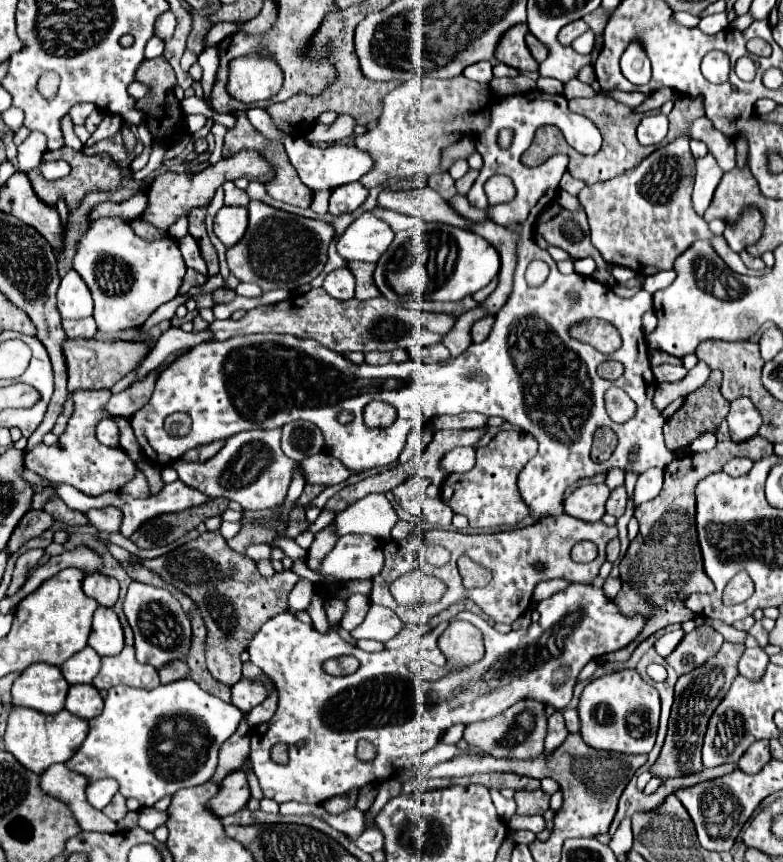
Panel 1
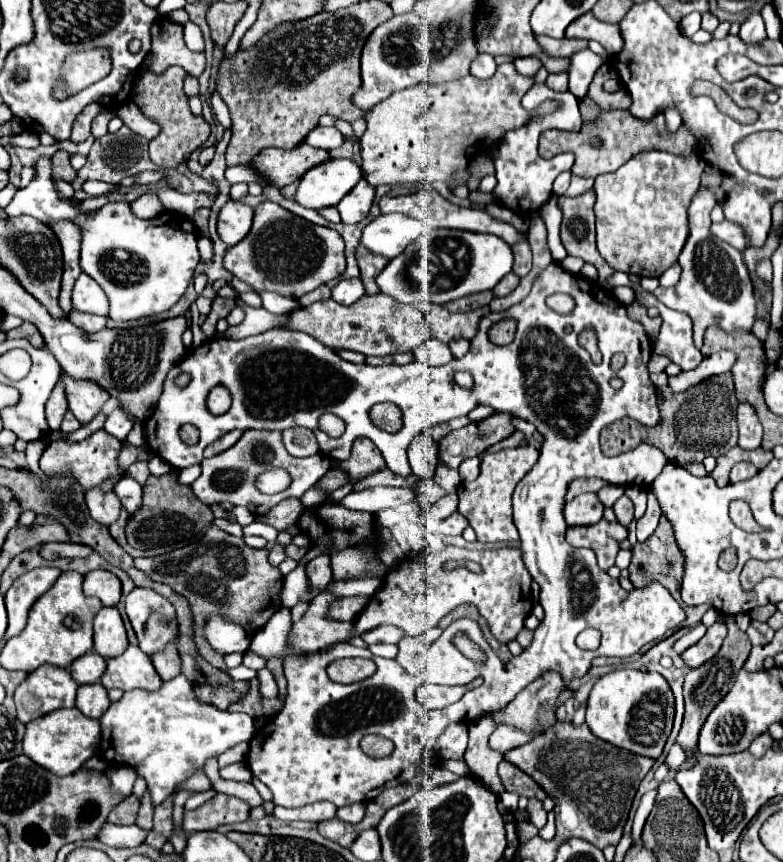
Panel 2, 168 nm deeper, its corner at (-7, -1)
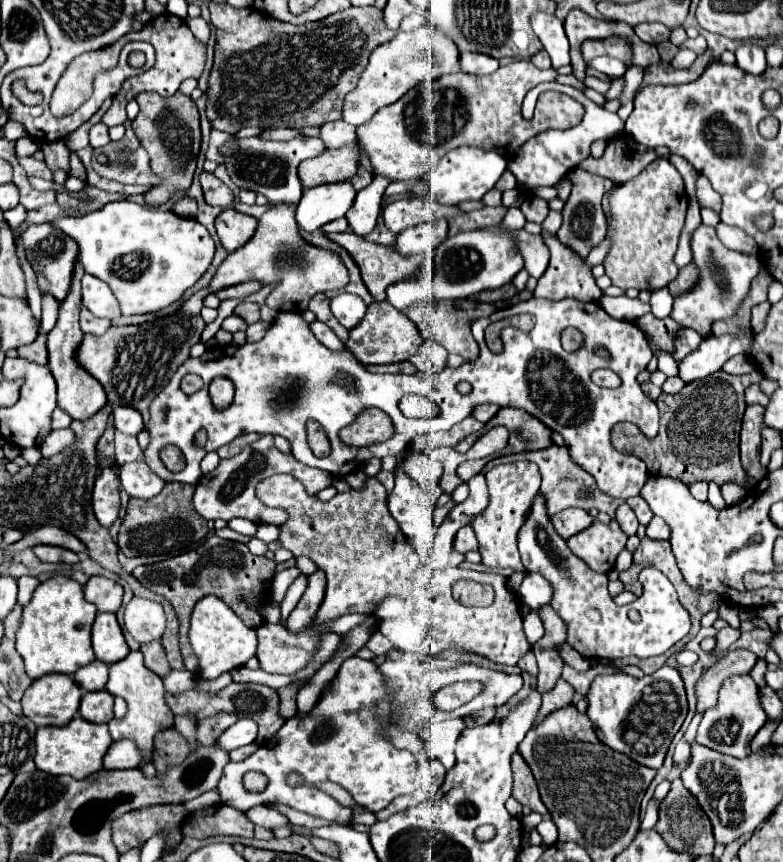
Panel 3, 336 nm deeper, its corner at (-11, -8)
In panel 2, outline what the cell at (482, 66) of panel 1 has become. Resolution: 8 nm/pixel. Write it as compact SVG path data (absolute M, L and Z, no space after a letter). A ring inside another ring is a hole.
M479 54L479 58L475 58L475 62L471 64L471 74L481 80L491 78L495 74L495 70L497 70L497 64L491 54Z

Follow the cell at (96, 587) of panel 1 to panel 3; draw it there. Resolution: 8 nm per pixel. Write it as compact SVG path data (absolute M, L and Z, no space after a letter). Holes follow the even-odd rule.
M91 577L85 587L83 587L85 599L89 603L93 603L99 611L107 611L107 613L117 613L117 609L121 607L121 597L123 597L123 587L119 583L115 583L113 579L107 577Z

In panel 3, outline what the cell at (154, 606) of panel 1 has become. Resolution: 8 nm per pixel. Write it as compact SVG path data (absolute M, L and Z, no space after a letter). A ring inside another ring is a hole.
M133 597L125 607L125 627L135 641L159 641L165 631L163 607L155 601Z

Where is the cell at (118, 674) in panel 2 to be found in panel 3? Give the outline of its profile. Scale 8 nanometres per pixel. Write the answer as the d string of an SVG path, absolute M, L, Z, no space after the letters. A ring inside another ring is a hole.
M131 651L125 659L109 665L109 681L105 687L111 695L119 695L127 701L129 711L125 713L125 717L121 719L113 718L108 723L109 733L113 737L113 741L119 741L123 737L131 737L137 741L137 745L141 747L141 751L147 755L153 747L153 737L157 731L173 727L173 713L165 703L165 687L159 675L151 673L145 665L143 665L143 655L141 651Z

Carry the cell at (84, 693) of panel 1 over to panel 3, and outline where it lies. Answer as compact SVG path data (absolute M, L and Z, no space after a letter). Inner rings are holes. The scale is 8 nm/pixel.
M107 691L85 693L79 713L91 723L109 723L113 719L113 695Z

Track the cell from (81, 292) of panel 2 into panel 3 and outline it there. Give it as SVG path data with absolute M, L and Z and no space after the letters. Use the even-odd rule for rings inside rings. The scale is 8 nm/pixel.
M83 275L81 283L83 283L83 305L93 315L107 317L107 319L115 319L121 315L119 303L107 283L103 283L101 279L91 277L91 275Z

